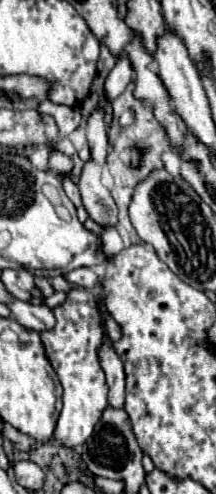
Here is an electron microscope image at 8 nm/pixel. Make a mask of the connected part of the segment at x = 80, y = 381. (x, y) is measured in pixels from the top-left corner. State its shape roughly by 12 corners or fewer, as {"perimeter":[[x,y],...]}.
{"perimeter":[[71,290],[41,332],[63,386],[53,440],[75,448],[107,408],[95,296]]}

